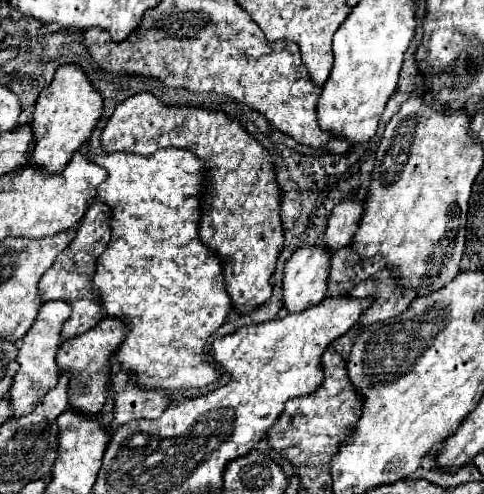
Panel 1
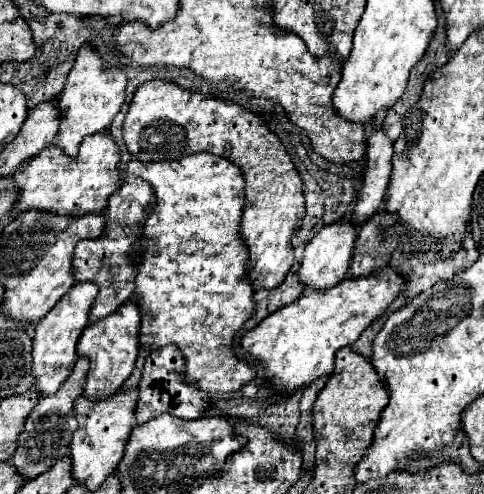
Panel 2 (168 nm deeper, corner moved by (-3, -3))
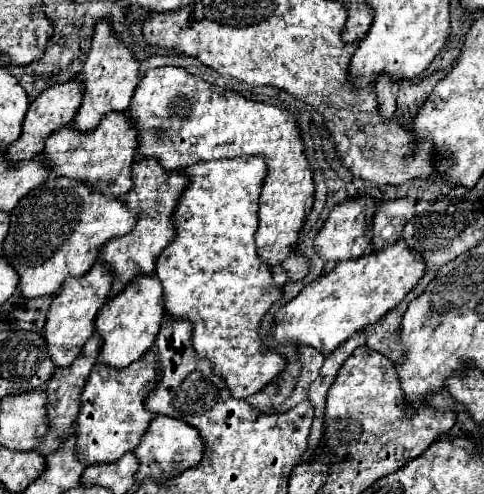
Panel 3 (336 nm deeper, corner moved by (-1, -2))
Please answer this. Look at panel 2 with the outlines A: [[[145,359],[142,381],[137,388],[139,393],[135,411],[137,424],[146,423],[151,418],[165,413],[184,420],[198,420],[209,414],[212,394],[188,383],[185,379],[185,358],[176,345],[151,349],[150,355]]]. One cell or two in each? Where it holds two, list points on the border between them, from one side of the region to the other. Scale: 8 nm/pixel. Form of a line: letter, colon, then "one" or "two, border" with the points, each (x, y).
A: one

